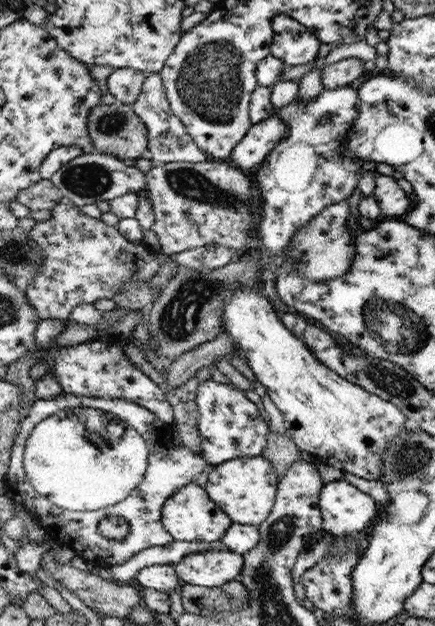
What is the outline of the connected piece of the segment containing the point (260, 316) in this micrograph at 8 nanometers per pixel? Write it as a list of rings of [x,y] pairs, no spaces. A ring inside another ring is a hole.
[[[254,290],[234,292],[234,297],[224,305],[222,330],[240,344],[240,348],[246,353],[247,365],[254,374],[254,380],[266,387],[267,394],[282,412],[286,432],[293,438],[300,452],[305,451],[318,458],[330,460],[330,466],[366,480],[379,480],[383,476],[382,459],[386,449],[395,436],[411,428],[406,414],[397,405],[368,392],[353,381],[346,380],[329,366],[322,364],[308,345],[292,329],[280,322],[274,306],[264,296],[258,296]]]

